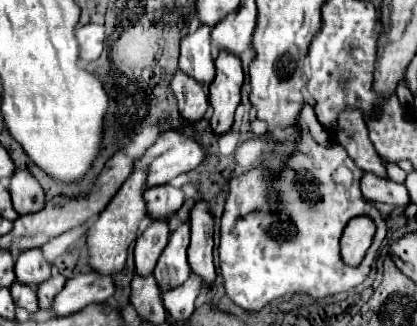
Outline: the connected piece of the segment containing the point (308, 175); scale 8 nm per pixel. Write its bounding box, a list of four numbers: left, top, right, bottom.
[219,132,387,310]

